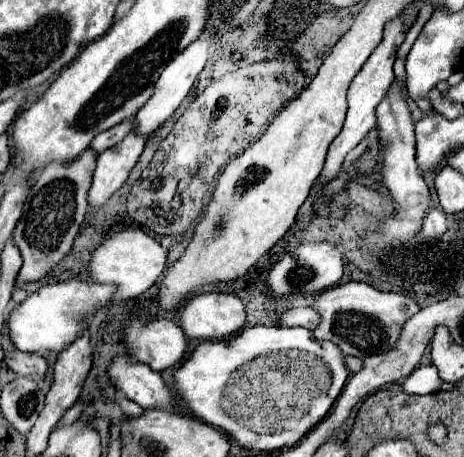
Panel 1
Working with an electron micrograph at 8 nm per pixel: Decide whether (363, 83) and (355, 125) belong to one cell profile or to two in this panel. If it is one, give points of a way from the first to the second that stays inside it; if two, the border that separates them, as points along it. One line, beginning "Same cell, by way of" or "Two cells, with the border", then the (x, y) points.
Same cell, by way of (366, 104)

